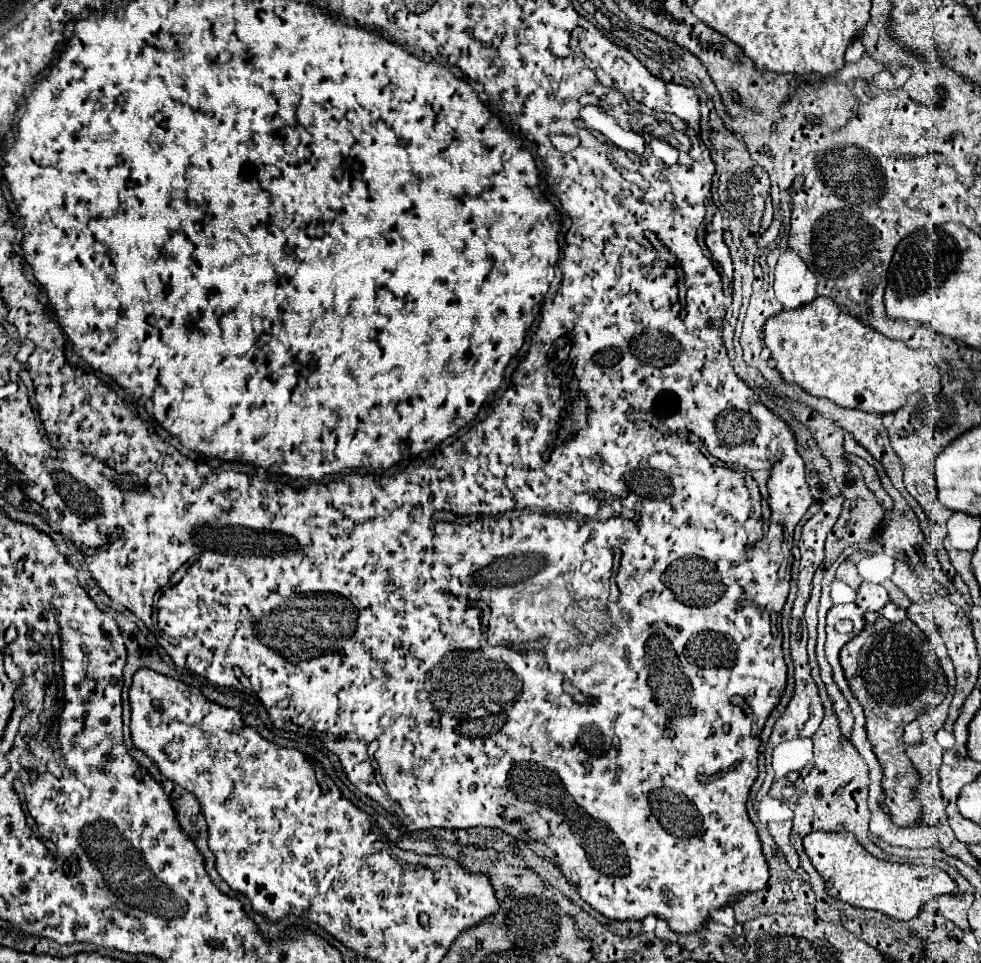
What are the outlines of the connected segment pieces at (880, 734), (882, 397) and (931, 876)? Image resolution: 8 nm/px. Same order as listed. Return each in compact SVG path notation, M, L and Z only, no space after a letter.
M882 617L872 627L862 629L840 651L840 665L844 669L848 687L864 709L866 733L876 759L880 761L884 779L882 789L890 817L900 827L910 827L920 815L918 771L904 753L902 733L924 709L944 701L948 685L938 657L926 647L924 633L912 621L890 623Z
M816 297L812 303L800 309L782 311L764 323L764 345L770 349L776 369L786 383L794 383L814 397L824 397L838 407L870 411L870 413L894 413L904 407L908 395L928 385L932 377L938 379L938 367L926 349L910 349L902 341L892 341L878 331L866 327L856 317L844 313L832 299Z
M810 833L804 837L804 851L824 879L828 895L850 903L852 907L880 911L898 921L914 919L930 899L950 893L956 887L946 871L932 865L878 861L856 841L852 833Z

